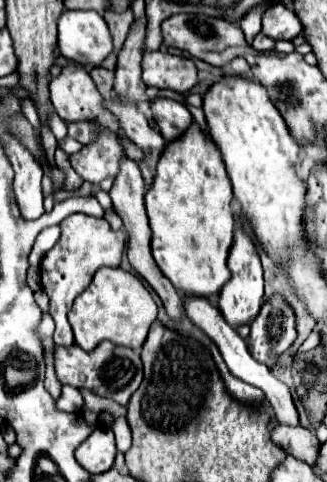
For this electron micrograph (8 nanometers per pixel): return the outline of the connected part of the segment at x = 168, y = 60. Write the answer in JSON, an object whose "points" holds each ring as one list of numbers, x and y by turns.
{"points":[[155,50,143,56,143,82,145,86,189,92,199,78,193,60]]}

